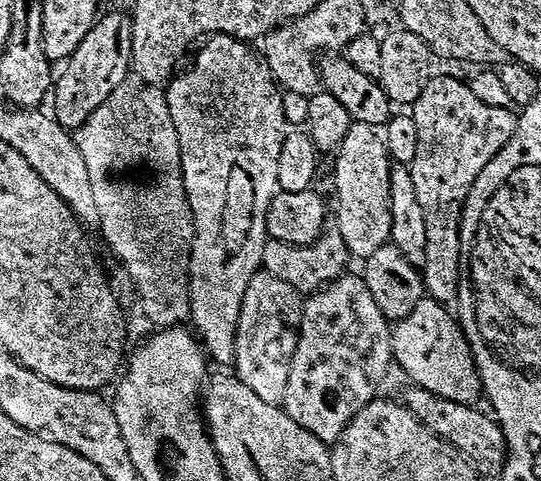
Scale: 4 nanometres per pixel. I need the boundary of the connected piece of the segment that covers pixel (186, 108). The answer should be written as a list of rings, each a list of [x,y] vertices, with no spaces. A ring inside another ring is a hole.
[[[215,33],[207,36],[197,49],[185,68],[175,72],[165,86],[164,104],[170,112],[172,127],[176,127],[176,139],[180,143],[182,186],[186,192],[190,218],[194,220],[188,270],[189,324],[194,325],[199,339],[206,344],[211,359],[229,366],[234,359],[234,344],[237,341],[244,291],[248,291],[252,275],[263,268],[262,256],[266,253],[266,241],[268,242],[266,216],[275,195],[280,191],[280,147],[284,147],[288,124],[282,106],[283,94],[265,60],[255,50],[254,54],[247,42],[223,33]]]

